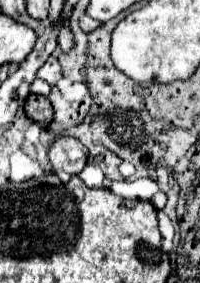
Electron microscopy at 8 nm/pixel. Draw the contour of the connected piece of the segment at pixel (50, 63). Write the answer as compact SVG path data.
M49 55L49 59L45 61L45 65L37 71L37 77L45 79L51 85L61 79L61 65L59 65L59 61L57 61L55 55Z

